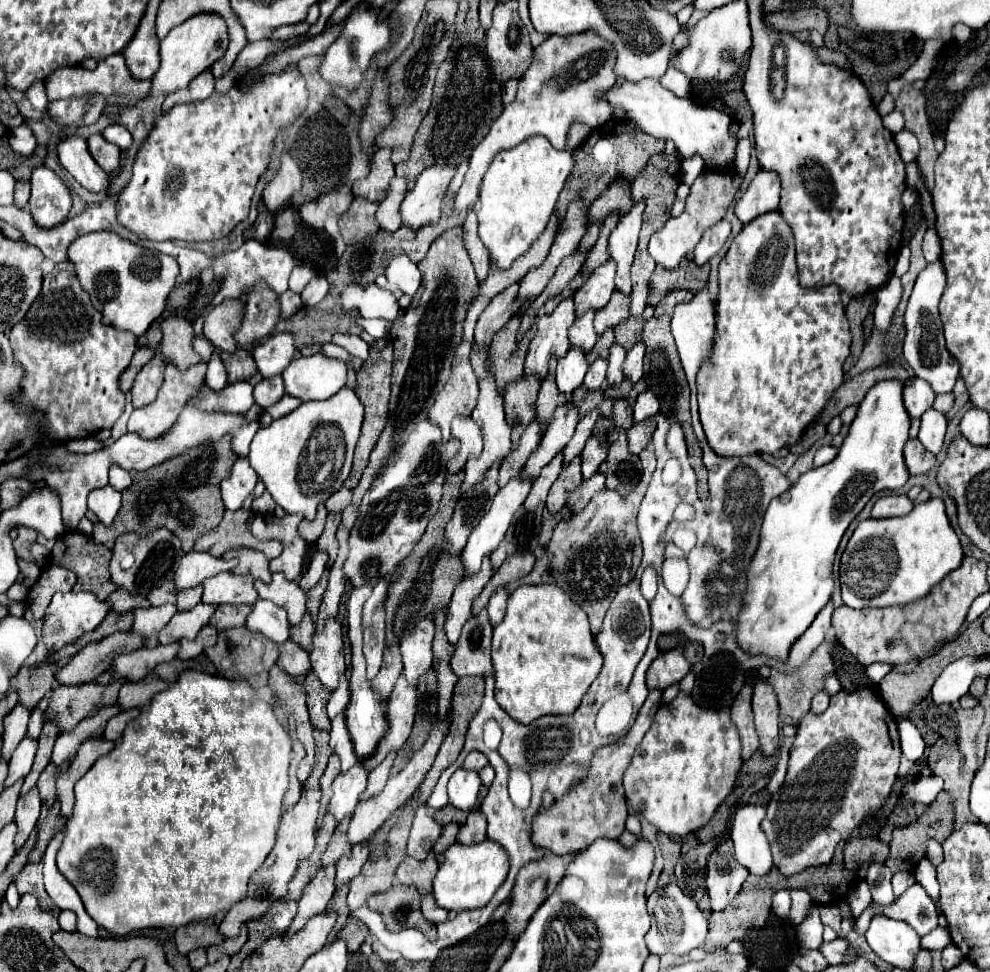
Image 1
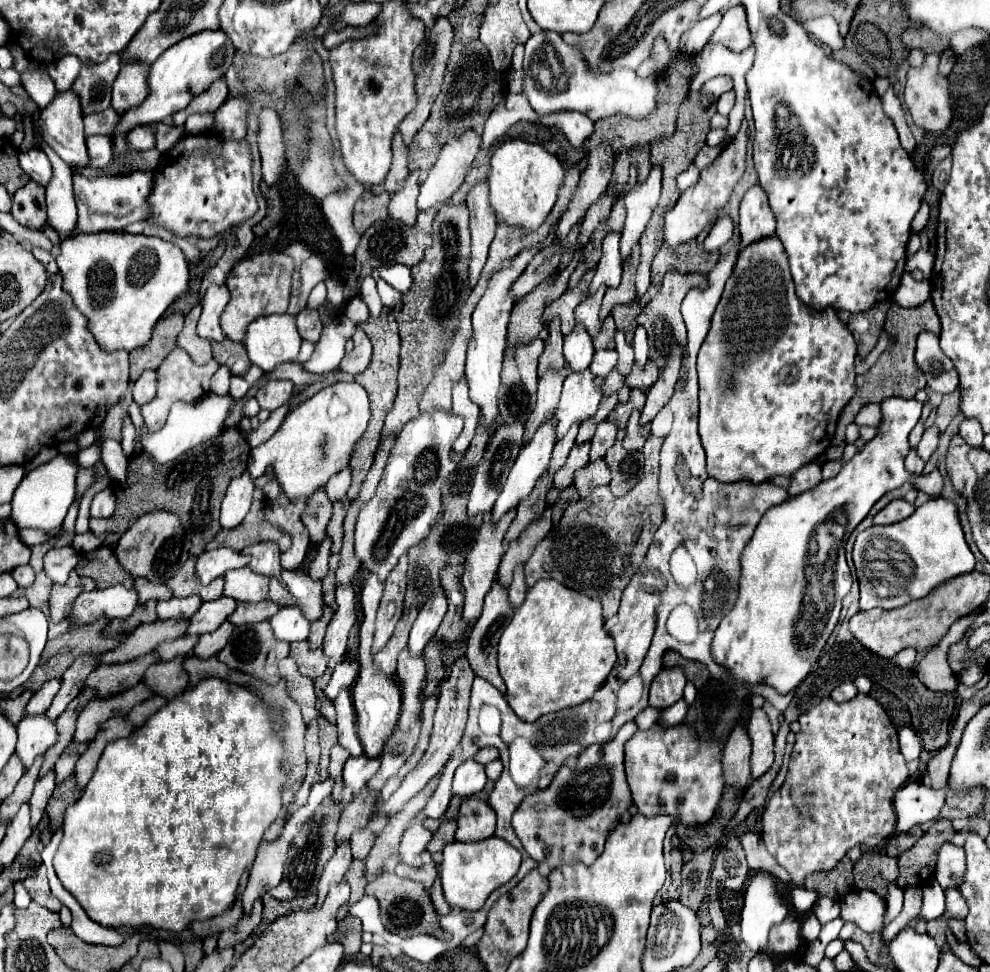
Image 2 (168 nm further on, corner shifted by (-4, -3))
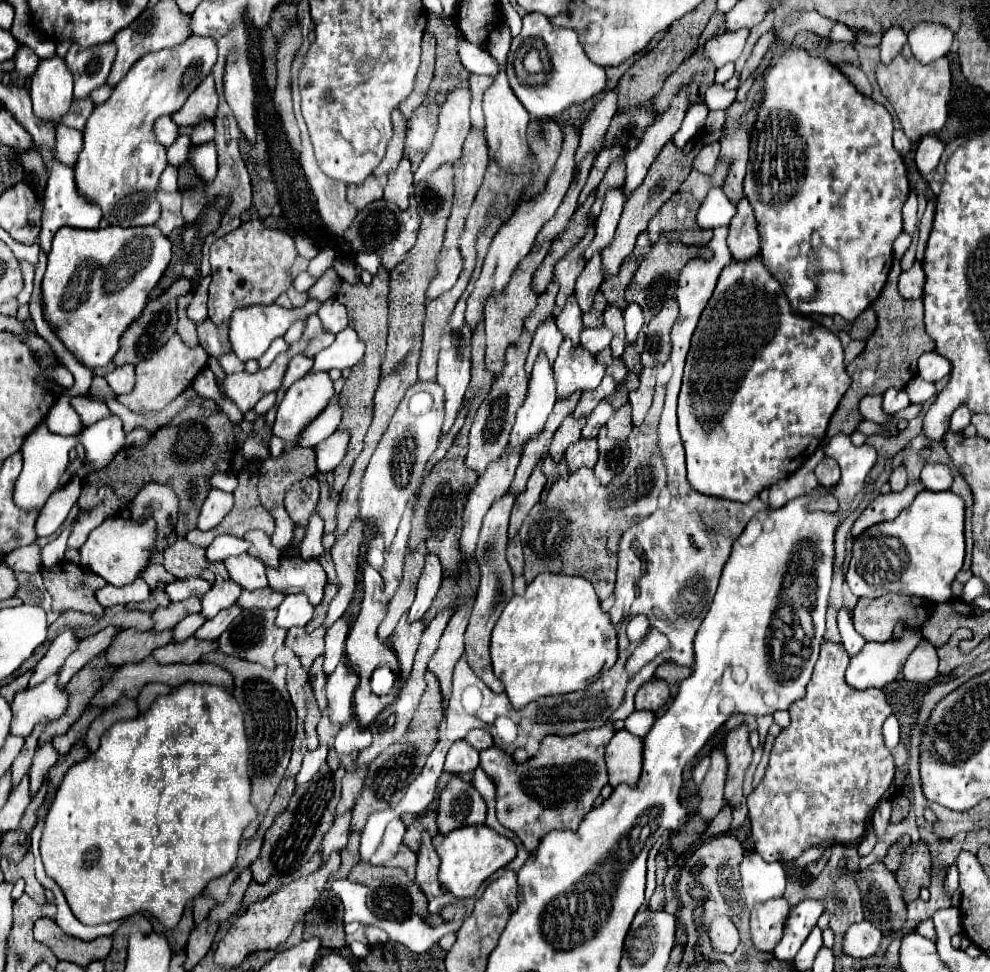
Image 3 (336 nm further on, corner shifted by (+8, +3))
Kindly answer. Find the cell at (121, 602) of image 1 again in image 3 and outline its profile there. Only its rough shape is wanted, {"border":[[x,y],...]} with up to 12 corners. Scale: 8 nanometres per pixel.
{"border":[[152,562],[142,578],[154,588],[176,580],[162,564]]}

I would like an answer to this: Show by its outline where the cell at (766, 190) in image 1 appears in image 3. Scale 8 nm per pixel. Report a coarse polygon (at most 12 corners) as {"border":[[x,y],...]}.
{"border":[[742,198],[730,222],[734,260],[758,256],[760,236],[752,206]]}

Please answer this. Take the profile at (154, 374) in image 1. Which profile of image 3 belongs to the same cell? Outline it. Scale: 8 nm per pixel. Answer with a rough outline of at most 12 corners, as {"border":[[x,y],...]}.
{"border":[[118,366],[104,374],[112,392],[128,394],[134,384],[134,366]]}

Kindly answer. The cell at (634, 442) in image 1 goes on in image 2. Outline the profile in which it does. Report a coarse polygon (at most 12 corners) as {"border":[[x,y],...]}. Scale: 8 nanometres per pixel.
{"border":[[640,410],[630,414],[624,448],[642,450],[650,426],[640,424]]}

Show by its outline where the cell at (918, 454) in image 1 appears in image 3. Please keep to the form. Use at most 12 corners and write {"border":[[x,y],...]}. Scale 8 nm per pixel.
{"border":[[898,466],[890,476],[892,492],[906,488],[906,468]]}

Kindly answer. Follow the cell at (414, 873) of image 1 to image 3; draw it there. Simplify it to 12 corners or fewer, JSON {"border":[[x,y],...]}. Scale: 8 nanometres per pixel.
{"border":[[402,844],[386,866],[400,866],[408,878],[416,876],[416,854]]}

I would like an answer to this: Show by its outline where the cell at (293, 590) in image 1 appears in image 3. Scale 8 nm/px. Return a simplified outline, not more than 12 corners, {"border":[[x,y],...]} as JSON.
{"border":[[284,556],[266,572],[272,590],[324,596],[326,572],[316,558]]}

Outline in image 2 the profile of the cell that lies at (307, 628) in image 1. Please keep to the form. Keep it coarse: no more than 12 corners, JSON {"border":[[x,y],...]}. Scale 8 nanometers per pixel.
{"border":[[324,606],[322,618],[310,626],[310,648],[322,646],[326,626],[332,618],[332,610]]}

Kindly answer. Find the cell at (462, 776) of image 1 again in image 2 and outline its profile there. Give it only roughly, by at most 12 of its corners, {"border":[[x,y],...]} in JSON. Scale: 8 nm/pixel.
{"border":[[470,758],[456,770],[452,792],[476,796],[486,784],[484,766]]}

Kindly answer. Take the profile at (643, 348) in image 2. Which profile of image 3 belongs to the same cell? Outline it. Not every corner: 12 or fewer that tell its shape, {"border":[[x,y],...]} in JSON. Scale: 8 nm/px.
{"border":[[636,302],[624,310],[626,340],[634,342],[644,326],[644,310]]}

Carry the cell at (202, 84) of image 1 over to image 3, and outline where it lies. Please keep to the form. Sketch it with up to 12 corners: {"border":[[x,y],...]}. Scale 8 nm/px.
{"border":[[212,76],[188,96],[172,120],[196,126],[214,120],[218,96]]}

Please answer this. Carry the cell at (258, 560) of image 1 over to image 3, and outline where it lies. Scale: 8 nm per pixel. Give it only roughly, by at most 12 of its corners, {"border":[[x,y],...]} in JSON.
{"border":[[250,530],[244,538],[250,542],[250,554],[266,566],[280,564],[280,550],[270,536]]}

